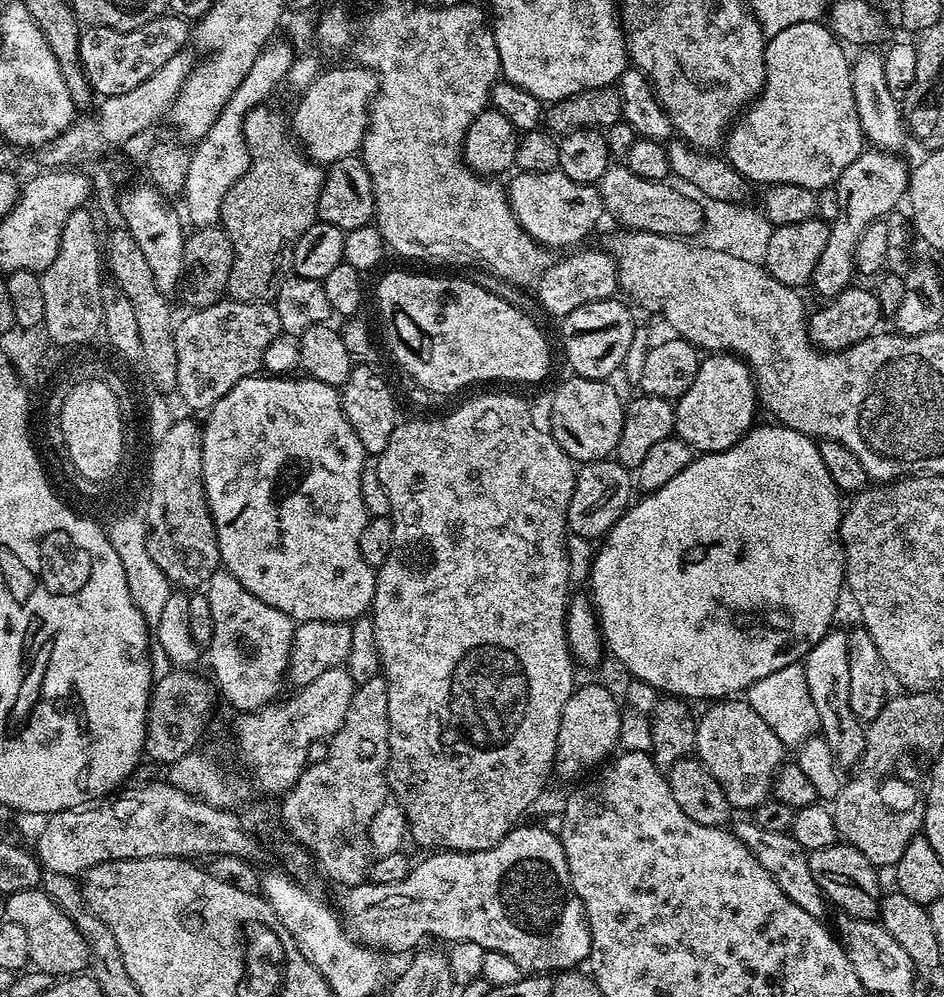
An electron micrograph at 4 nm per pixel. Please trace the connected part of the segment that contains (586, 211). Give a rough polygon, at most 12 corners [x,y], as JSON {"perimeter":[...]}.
{"perimeter":[[517,171],[506,191],[536,243],[568,250],[605,215],[593,185]]}

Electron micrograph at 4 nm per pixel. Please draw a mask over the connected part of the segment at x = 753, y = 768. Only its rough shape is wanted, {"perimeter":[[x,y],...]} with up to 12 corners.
{"perimeter":[[744,698],[709,703],[695,755],[733,809],[769,799],[786,747]]}

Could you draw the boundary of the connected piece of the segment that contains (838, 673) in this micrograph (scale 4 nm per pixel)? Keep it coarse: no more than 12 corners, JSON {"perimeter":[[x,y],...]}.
{"perimeter":[[848,632],[802,664],[837,765],[859,765],[866,728],[850,710]]}

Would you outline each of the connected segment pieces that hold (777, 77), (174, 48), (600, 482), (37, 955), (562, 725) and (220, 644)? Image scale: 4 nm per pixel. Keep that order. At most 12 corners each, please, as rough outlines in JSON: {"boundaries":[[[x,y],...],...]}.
{"boundaries":[[[820,22],[767,41],[726,133],[760,186],[835,185],[865,151],[845,45]],[[165,14],[134,30],[88,26],[82,70],[97,97],[142,86],[190,44]],[[615,458],[581,463],[569,533],[607,536],[628,511],[633,473]],[[39,887],[7,893],[30,961],[55,978],[89,967],[89,943]],[[600,684],[563,706],[555,773],[576,778],[619,745],[622,718]],[[227,570],[206,585],[221,692],[240,714],[286,684],[292,617]]]}

